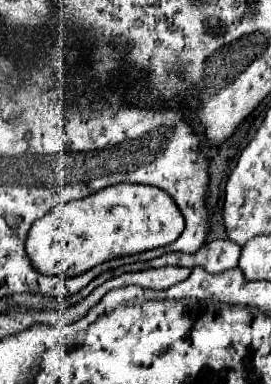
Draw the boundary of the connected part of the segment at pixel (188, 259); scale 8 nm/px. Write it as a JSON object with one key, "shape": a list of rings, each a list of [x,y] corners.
{"shape":[[[217,239],[205,243],[199,251],[195,253],[171,253],[171,255],[161,255],[153,261],[145,263],[133,263],[127,265],[125,269],[129,271],[139,271],[139,269],[151,269],[151,267],[165,267],[165,265],[177,265],[177,267],[203,267],[209,273],[223,273],[227,269],[237,267],[241,247],[233,243],[231,239]]]}

